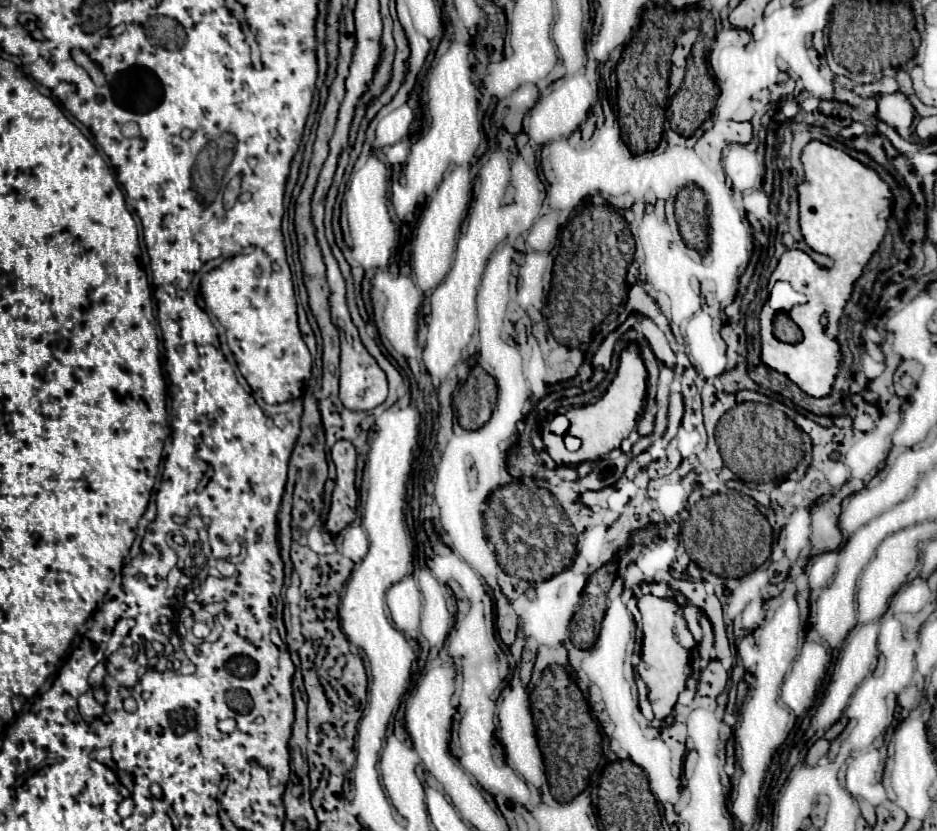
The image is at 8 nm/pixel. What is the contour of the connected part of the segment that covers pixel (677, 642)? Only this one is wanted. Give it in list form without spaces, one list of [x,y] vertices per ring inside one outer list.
[[[647,594],[639,598],[639,610],[643,616],[643,650],[641,650],[641,662],[637,666],[637,672],[647,684],[647,698],[653,706],[655,718],[665,720],[673,712],[677,704],[677,696],[679,692],[683,692],[685,682],[691,674],[689,656],[695,640],[687,630],[681,608],[675,606],[673,602]]]

